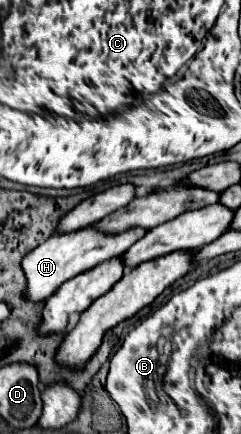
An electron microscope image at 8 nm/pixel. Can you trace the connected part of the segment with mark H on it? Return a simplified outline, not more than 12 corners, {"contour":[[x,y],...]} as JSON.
{"contour":[[94,226],[54,234],[20,266],[24,298],[120,256],[144,230],[104,238]]}

